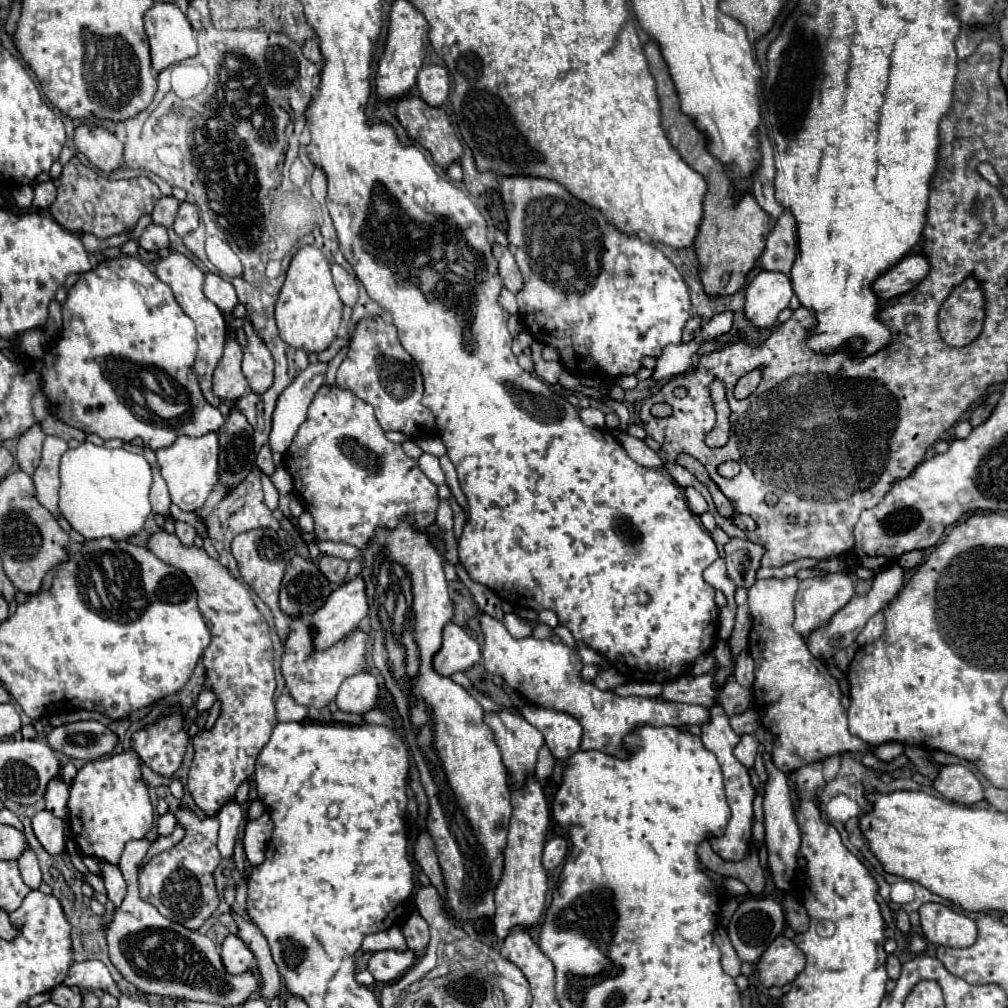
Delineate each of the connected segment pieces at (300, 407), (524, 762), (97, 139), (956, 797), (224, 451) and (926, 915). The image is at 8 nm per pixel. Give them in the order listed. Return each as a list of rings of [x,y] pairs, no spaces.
[[[314,361],[280,393],[272,413],[272,431],[268,441],[272,451],[286,453],[298,427],[306,419],[306,409],[312,403],[314,393],[324,385],[324,379],[326,363]]]
[[[506,709],[502,713],[486,713],[486,723],[494,731],[502,761],[510,773],[510,783],[522,785],[534,773],[538,749],[544,745],[542,733],[522,715],[512,715]]]
[[[78,125],[74,133],[74,145],[82,151],[88,161],[104,173],[118,169],[122,161],[122,143],[120,139],[104,127]]]
[[[946,765],[934,779],[934,789],[960,805],[974,805],[984,799],[982,785],[974,773],[962,765]]]
[[[232,409],[228,421],[218,431],[220,437],[220,457],[218,457],[218,483],[228,491],[246,479],[254,465],[252,451],[252,427],[246,417]]]
[[[924,903],[918,913],[924,937],[930,943],[946,947],[970,947],[978,937],[976,921],[956,913],[952,907],[940,903]]]

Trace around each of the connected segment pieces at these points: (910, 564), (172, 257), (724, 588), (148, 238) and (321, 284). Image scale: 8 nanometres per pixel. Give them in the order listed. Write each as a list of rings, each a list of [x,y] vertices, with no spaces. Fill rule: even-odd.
[[[908,551],[898,559],[898,565],[902,565],[902,569],[908,571],[908,569],[914,569],[922,561],[922,557],[924,557],[924,551]]]
[[[170,251],[168,257],[162,257],[156,265],[156,275],[160,281],[164,281],[166,285],[170,285],[170,289],[174,291],[174,297],[178,301],[178,305],[184,309],[184,313],[188,317],[194,319],[196,323],[196,331],[198,331],[198,355],[196,355],[196,363],[194,363],[194,371],[198,375],[198,381],[200,381],[200,387],[202,387],[202,393],[206,397],[206,401],[214,407],[220,405],[220,399],[212,393],[212,373],[214,373],[214,367],[218,365],[220,357],[222,357],[222,349],[224,349],[224,343],[226,343],[226,321],[224,321],[224,315],[222,311],[206,299],[204,291],[202,291],[202,285],[204,285],[204,273],[200,271],[200,267],[186,255],[178,253],[178,251]]]
[[[718,557],[718,559],[704,571],[704,579],[706,579],[714,589],[720,589],[720,591],[726,595],[728,607],[730,607],[730,603],[734,603],[734,589],[736,589],[736,585],[734,585],[734,581],[728,577],[728,573],[726,573],[726,561],[724,561],[722,557]]]
[[[150,223],[138,241],[146,251],[162,251],[168,247],[168,229]]]
[[[304,245],[302,249],[298,249],[298,253],[292,257],[286,281],[276,301],[276,323],[280,337],[288,345],[294,345],[296,349],[302,349],[306,353],[324,351],[338,335],[342,307],[344,305],[332,283],[330,263],[326,261],[326,257],[312,245]]]

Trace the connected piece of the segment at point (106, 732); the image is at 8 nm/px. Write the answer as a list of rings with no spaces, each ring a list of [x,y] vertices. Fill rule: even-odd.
[[[78,721],[52,729],[48,743],[74,759],[94,761],[112,753],[118,745],[118,737],[98,721]]]

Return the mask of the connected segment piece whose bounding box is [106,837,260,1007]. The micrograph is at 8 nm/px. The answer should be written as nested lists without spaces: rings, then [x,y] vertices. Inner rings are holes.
[[[134,839],[128,841],[118,867],[128,883],[128,893],[122,905],[116,909],[108,927],[108,955],[120,975],[130,981],[138,991],[152,993],[172,999],[190,999],[204,1003],[218,1003],[222,1007],[242,1005],[252,993],[260,989],[260,981],[254,971],[232,975],[224,969],[220,953],[214,941],[198,931],[186,929],[158,913],[158,909],[138,895],[138,865],[144,859],[150,841]]]

